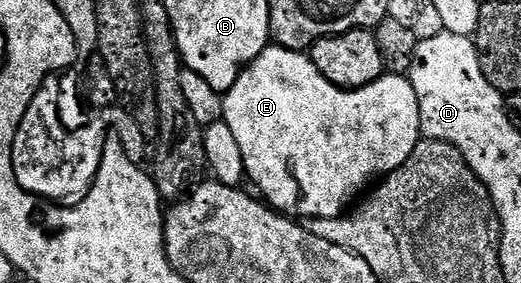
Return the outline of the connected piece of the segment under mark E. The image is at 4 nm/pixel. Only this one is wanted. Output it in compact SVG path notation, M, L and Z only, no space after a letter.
M274 44L268 45L267 49L261 52L261 56L253 59L241 72L237 84L233 84L233 88L223 94L223 121L229 124L233 137L237 140L238 147L241 148L247 178L259 185L260 192L258 191L258 193L261 195L262 201L272 210L295 220L338 218L372 183L386 178L394 170L401 168L401 164L405 164L405 160L409 160L409 156L413 156L413 148L421 141L421 108L410 77L384 73L382 78L377 79L373 84L362 86L360 90L343 90L329 80L325 80L325 76L321 76L321 72L317 72L317 68L306 53L286 50L283 46Z

